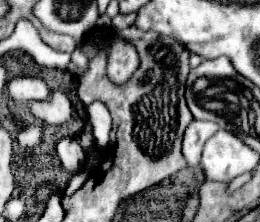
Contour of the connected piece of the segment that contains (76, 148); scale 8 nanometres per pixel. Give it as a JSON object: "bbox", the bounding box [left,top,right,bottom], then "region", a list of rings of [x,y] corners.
{"bbox":[56,136,86,170],"region":[[[66,136],[62,138],[58,144],[56,144],[56,152],[58,152],[58,158],[62,162],[62,166],[66,170],[80,170],[86,162],[86,152],[82,150],[82,146],[76,142],[76,138],[72,136]]]}

